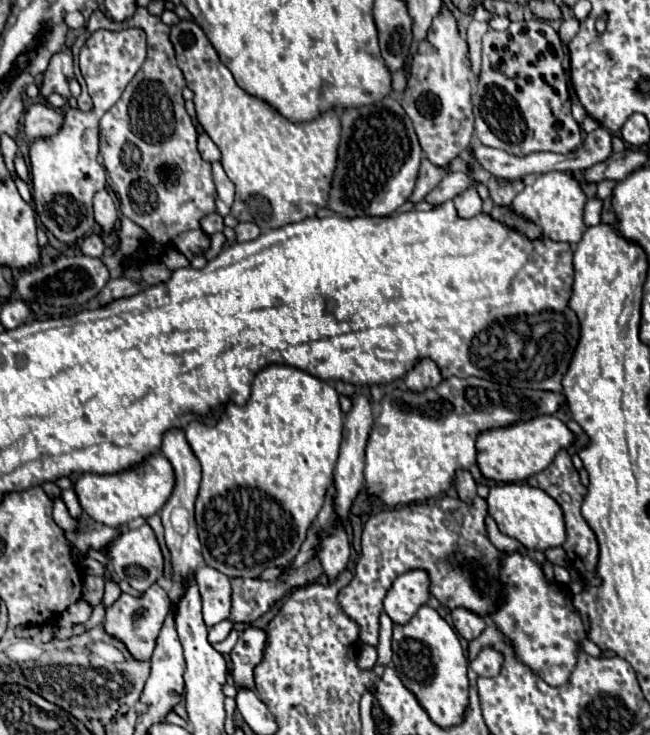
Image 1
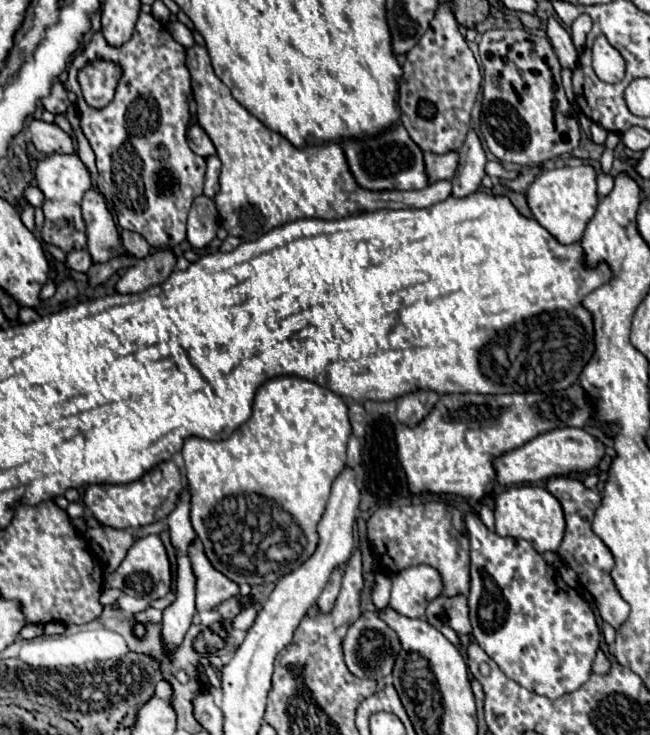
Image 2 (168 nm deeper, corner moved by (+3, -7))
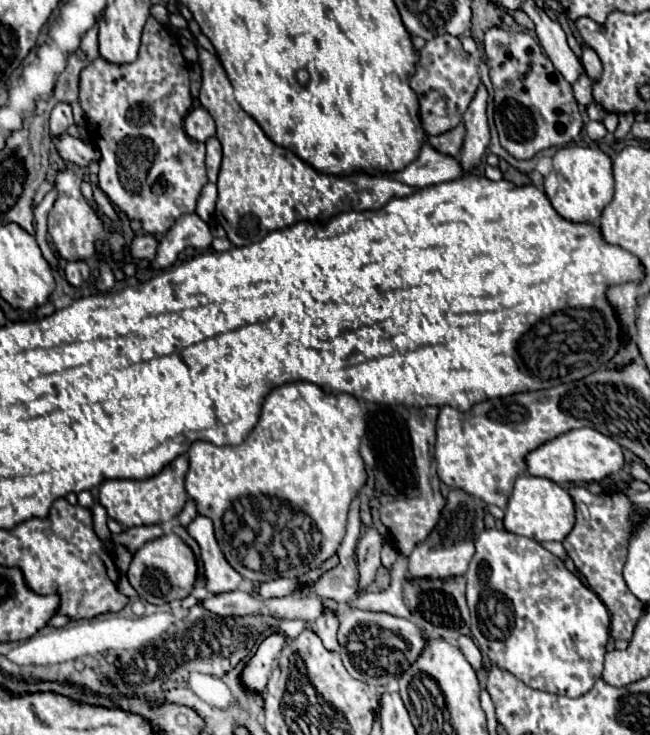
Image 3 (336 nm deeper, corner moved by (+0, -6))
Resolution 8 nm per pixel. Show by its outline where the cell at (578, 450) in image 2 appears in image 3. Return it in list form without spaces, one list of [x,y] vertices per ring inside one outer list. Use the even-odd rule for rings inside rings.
[[[572,429],[540,445],[536,451],[532,451],[526,457],[526,463],[530,475],[546,477],[562,485],[582,485],[582,483],[602,481],[604,477],[618,473],[624,467],[624,451],[614,439],[598,433],[596,429]]]

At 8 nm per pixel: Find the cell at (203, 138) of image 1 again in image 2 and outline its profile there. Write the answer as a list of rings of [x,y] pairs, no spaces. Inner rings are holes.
[[[199,124],[191,126],[191,130],[189,130],[189,146],[195,154],[199,154],[203,158],[209,158],[215,154],[213,142],[209,140],[209,136],[203,132],[203,128]]]

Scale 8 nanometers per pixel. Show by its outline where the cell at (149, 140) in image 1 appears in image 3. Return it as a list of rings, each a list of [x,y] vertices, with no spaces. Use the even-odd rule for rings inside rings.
[[[148,17],[142,31],[140,53],[134,63],[114,65],[98,57],[88,65],[80,75],[78,100],[88,119],[88,137],[102,153],[98,185],[128,219],[140,219],[146,233],[160,237],[180,215],[196,209],[200,191],[208,183],[204,143],[196,143],[184,131],[184,117],[192,109],[190,77],[180,43],[168,27],[160,25],[154,17]]]

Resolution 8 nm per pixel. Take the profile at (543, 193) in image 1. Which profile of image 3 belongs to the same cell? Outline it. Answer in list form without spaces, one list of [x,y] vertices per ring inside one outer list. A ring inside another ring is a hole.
[[[562,147],[554,155],[552,173],[546,175],[544,191],[552,207],[568,221],[598,221],[602,209],[612,201],[614,195],[614,177],[612,177],[612,159],[598,147]]]

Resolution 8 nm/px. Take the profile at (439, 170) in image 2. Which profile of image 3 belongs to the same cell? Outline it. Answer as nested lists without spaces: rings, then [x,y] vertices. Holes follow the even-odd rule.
[[[460,123],[458,127],[442,133],[442,135],[434,135],[434,137],[428,137],[428,143],[432,147],[436,147],[440,153],[446,153],[446,155],[458,155],[460,149],[462,149],[462,143],[464,143],[464,135],[466,135],[466,129],[464,129],[464,123]]]

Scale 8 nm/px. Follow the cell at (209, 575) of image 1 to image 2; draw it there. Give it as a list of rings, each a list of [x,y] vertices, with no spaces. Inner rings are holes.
[[[195,540],[189,554],[193,560],[193,572],[197,576],[197,612],[211,612],[225,600],[239,594],[239,586],[209,564],[199,540]]]

